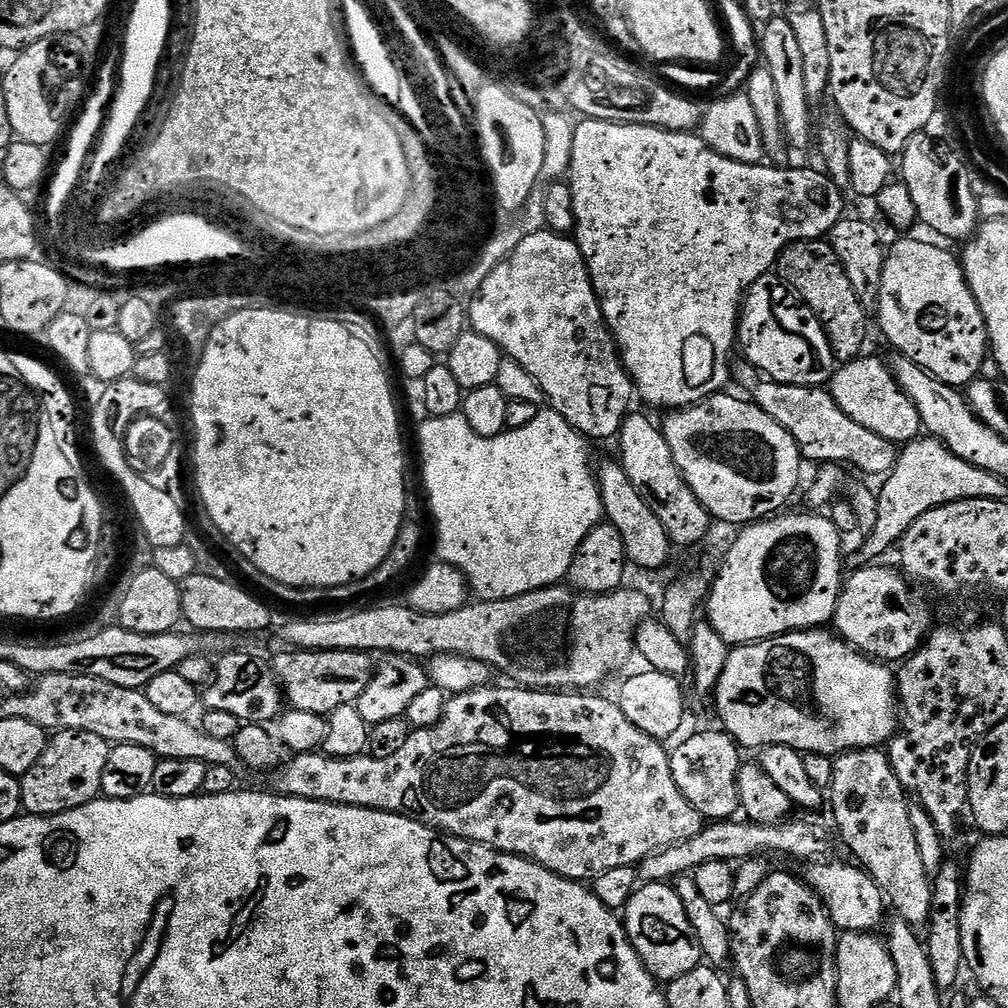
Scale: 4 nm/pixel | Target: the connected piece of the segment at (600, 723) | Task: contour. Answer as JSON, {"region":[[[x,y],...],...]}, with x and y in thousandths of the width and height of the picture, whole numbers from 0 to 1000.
{"region":[[[515,681],[492,682],[475,683],[472,687],[451,688],[441,697],[440,713],[436,714],[430,722],[409,724],[403,732],[400,743],[387,752],[373,752],[366,748],[351,752],[331,752],[322,750],[317,744],[294,748],[270,770],[272,772],[269,781],[280,790],[295,790],[324,798],[370,802],[380,806],[390,806],[396,810],[412,811],[445,829],[453,829],[471,837],[480,837],[484,841],[490,841],[507,849],[521,849],[522,852],[537,857],[542,863],[558,871],[576,875],[589,875],[597,867],[601,867],[601,863],[634,858],[643,849],[649,849],[667,838],[681,836],[700,820],[698,811],[694,810],[692,804],[681,794],[677,784],[673,784],[669,776],[664,743],[656,735],[645,732],[645,728],[633,724],[633,720],[629,720],[629,716],[625,716],[625,712],[617,708],[615,699],[610,693],[598,694],[595,690],[587,690],[591,688],[561,688],[556,685],[529,685]]]}

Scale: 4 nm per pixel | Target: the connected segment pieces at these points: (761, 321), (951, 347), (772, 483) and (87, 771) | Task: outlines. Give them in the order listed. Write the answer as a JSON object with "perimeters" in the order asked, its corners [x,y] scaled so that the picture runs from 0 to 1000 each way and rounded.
{"perimeters":[[[[763,272],[752,276],[742,287],[736,299],[736,316],[732,322],[732,333],[736,338],[736,349],[738,345],[739,351],[742,352],[739,353],[741,360],[748,362],[761,376],[771,377],[774,381],[808,385],[820,382],[829,371],[831,358],[825,350],[825,340],[821,338],[815,319],[773,273]]],[[[893,238],[889,243],[882,245],[879,250],[879,257],[877,260],[877,275],[873,281],[873,288],[871,291],[871,297],[873,297],[873,321],[871,317],[871,325],[877,328],[877,333],[882,337],[883,340],[889,344],[888,348],[894,353],[903,355],[910,361],[911,364],[917,365],[927,375],[931,375],[937,381],[942,381],[945,385],[952,387],[957,383],[964,380],[965,377],[969,376],[973,372],[972,364],[976,361],[976,353],[981,352],[982,349],[982,334],[980,332],[980,320],[976,317],[976,313],[972,307],[972,301],[968,299],[966,292],[960,278],[956,274],[956,267],[953,259],[948,258],[939,250],[937,246],[932,246],[929,242],[920,242],[917,238]]],[[[722,392],[703,393],[686,405],[664,408],[657,420],[657,428],[673,466],[702,511],[713,519],[715,516],[718,520],[741,522],[773,509],[777,505],[774,503],[789,490],[794,480],[796,453],[788,435],[776,423],[772,423],[764,411],[757,409],[745,396],[729,397]]],[[[88,726],[55,727],[49,733],[48,740],[37,759],[25,767],[20,774],[20,783],[24,789],[23,805],[29,810],[57,810],[96,793],[100,789],[101,768],[105,764],[108,745],[107,735],[97,732],[97,728]]]]}

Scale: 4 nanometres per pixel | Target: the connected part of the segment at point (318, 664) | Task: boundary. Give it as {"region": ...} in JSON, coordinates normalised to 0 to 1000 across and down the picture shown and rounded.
{"region":[[[347,645],[282,646],[286,647],[278,647],[274,652],[269,652],[268,658],[270,664],[274,666],[274,671],[278,674],[285,697],[296,705],[307,705],[308,708],[324,711],[339,700],[352,698],[371,670],[371,655],[364,647],[348,647]]]}

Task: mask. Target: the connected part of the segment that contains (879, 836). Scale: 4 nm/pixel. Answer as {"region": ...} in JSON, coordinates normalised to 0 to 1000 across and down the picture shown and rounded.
{"region":[[[842,744],[830,751],[828,751],[825,762],[825,786],[823,782],[823,802],[825,798],[825,806],[829,809],[829,821],[833,824],[833,829],[837,832],[838,837],[842,843],[850,849],[852,856],[856,862],[865,869],[867,875],[876,882],[879,886],[879,893],[882,898],[889,900],[888,908],[894,913],[898,913],[904,921],[910,923],[917,923],[922,920],[921,912],[925,906],[925,878],[926,874],[923,868],[919,865],[919,861],[915,857],[915,848],[912,847],[911,834],[907,829],[907,821],[903,815],[904,801],[902,787],[893,779],[889,766],[885,763],[885,755],[881,753],[881,747],[877,744]]]}

